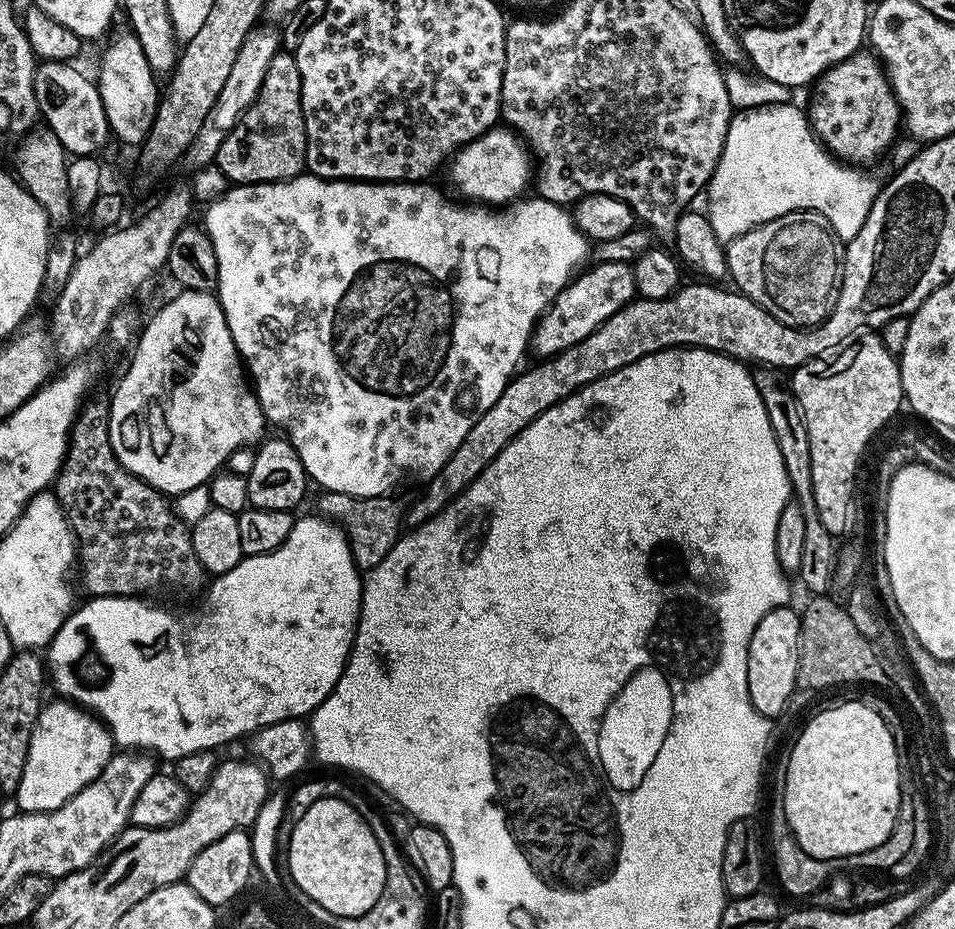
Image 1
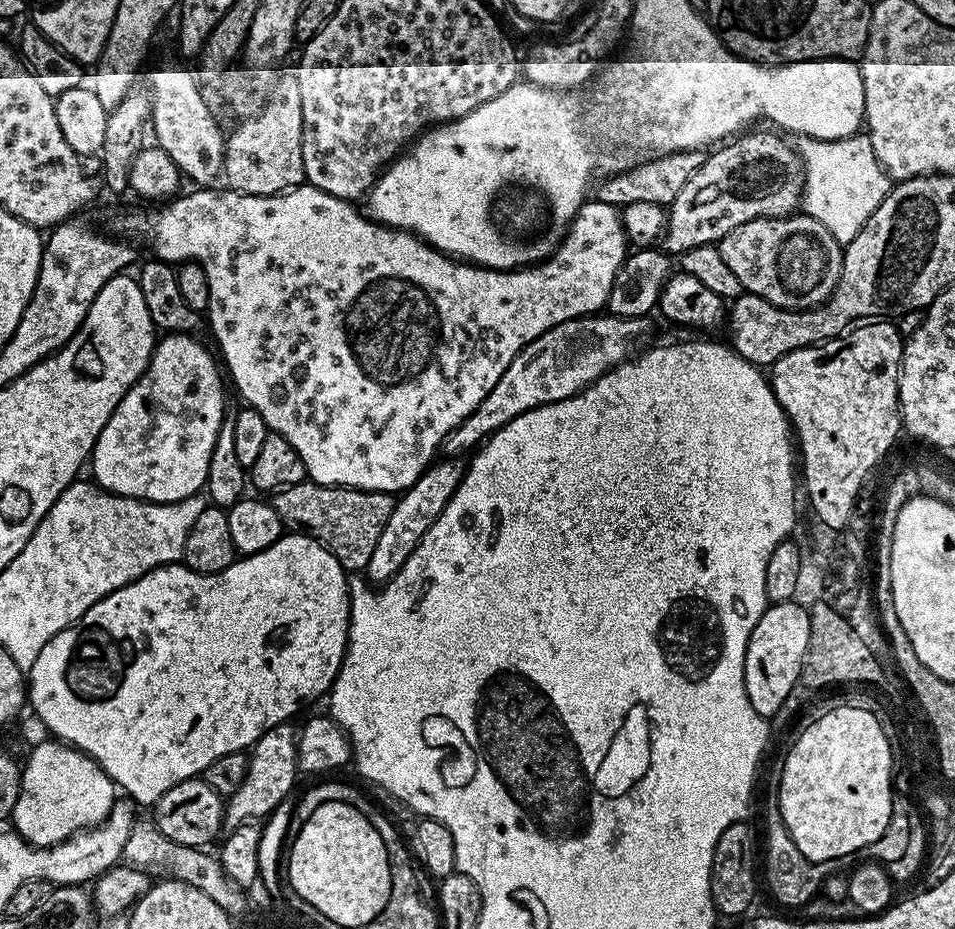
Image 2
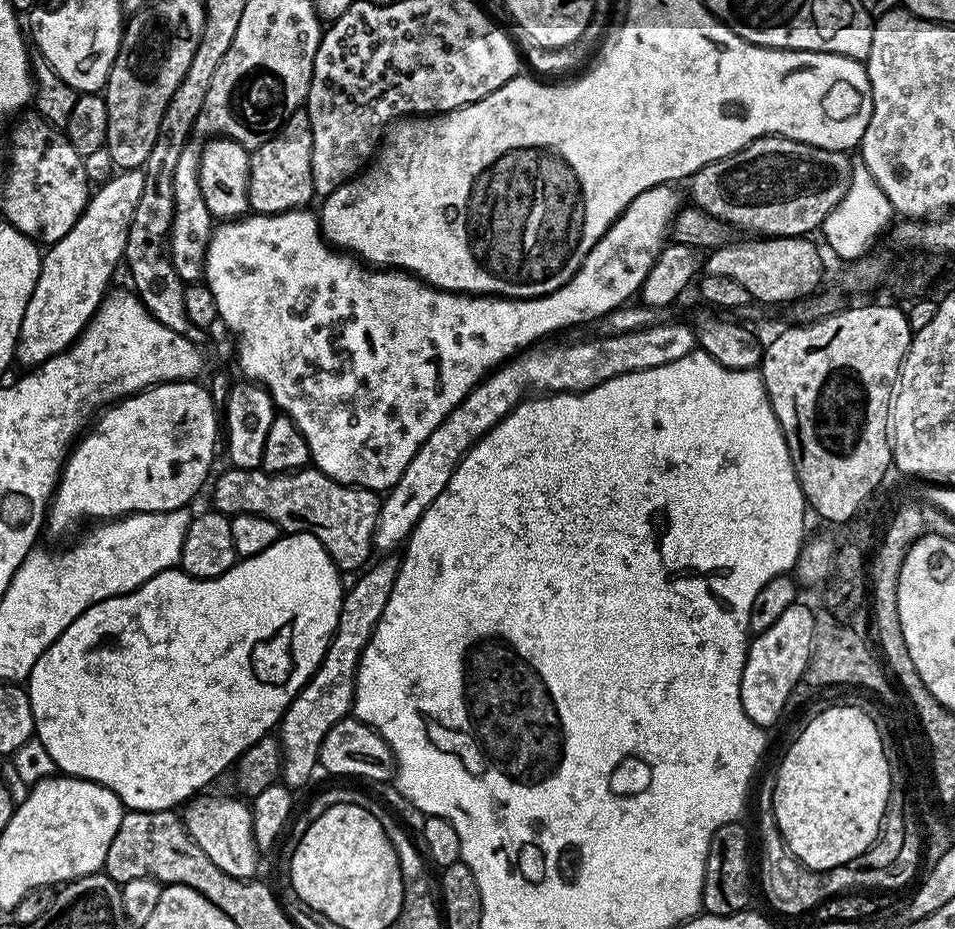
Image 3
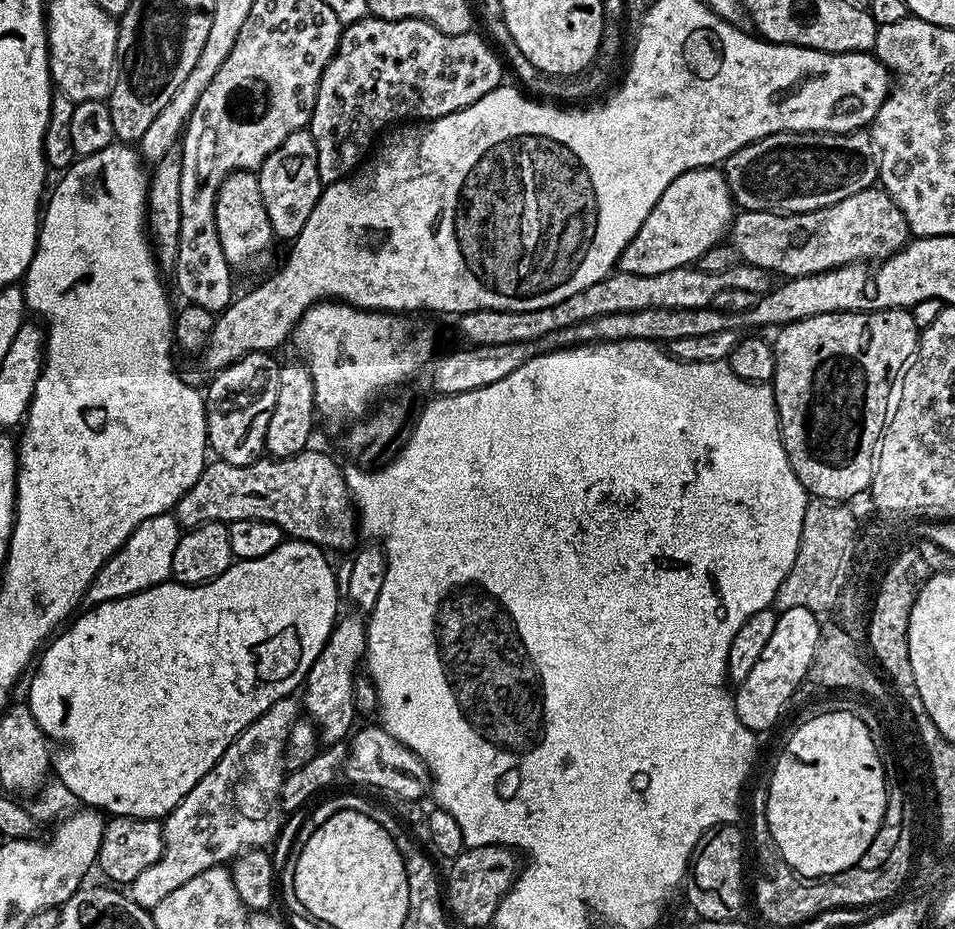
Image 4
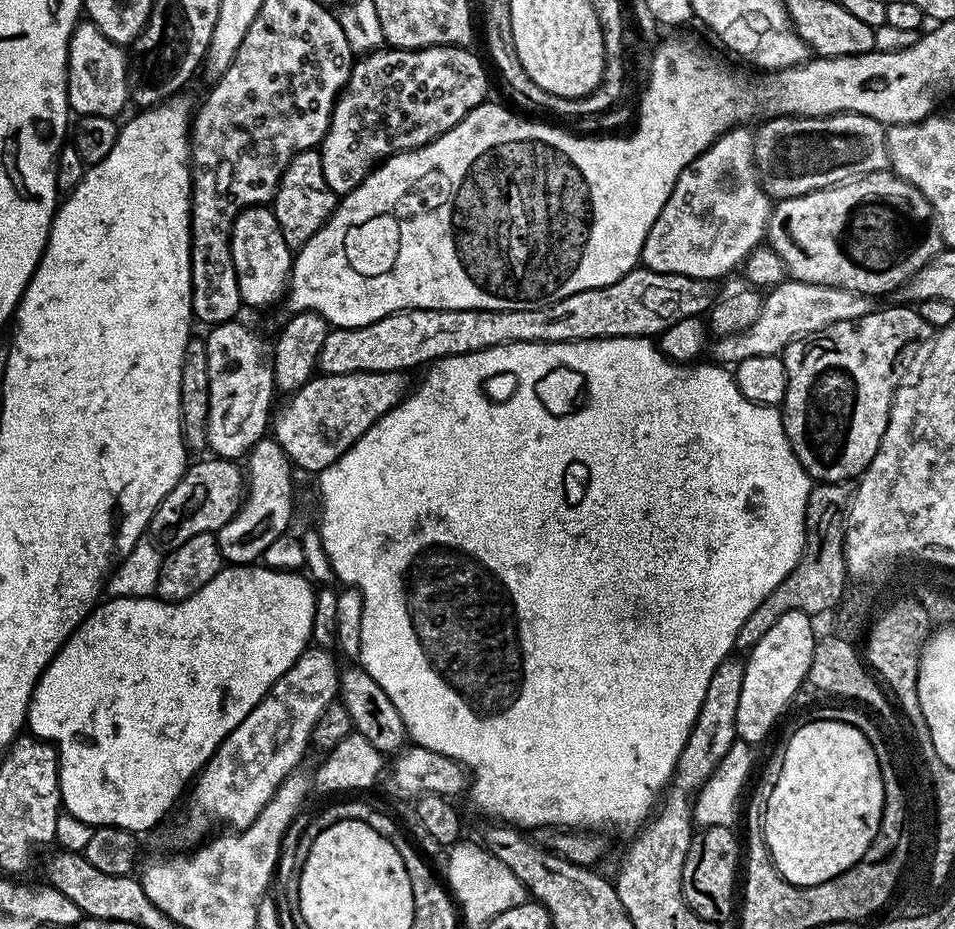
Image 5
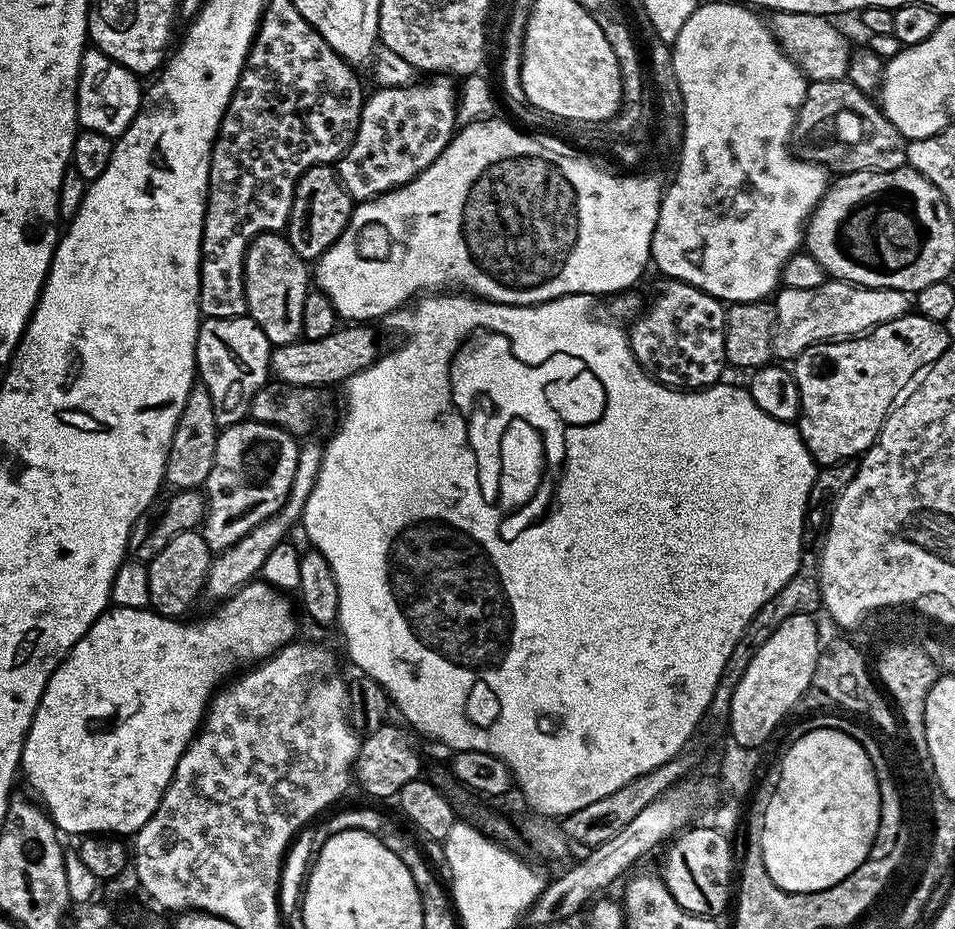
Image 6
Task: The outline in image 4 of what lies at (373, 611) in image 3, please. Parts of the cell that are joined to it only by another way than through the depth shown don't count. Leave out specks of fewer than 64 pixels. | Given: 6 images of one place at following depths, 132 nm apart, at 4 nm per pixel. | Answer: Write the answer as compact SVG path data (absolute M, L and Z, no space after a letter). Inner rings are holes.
M352 610L349 616L341 615L333 624L326 646L322 646L314 666L310 666L308 678L302 685L302 708L307 719L316 725L321 745L347 741L357 723L358 713L354 702L354 686L358 679L356 663L365 659L367 651L368 626L365 617L359 611Z

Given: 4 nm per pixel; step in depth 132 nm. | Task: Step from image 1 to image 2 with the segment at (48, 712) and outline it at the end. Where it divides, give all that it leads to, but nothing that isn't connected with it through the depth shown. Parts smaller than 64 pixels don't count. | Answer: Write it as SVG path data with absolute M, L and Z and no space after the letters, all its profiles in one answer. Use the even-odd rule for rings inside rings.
M55 738L28 753L28 761L23 761L20 773L18 806L14 806L10 817L21 838L38 848L46 848L103 823L118 799L118 789L97 760Z

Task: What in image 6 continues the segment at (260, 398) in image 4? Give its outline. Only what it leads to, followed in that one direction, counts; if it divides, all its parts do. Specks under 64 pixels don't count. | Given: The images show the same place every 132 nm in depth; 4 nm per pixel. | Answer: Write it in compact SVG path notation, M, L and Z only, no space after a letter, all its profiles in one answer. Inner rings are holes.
M249 315L201 319L200 329L196 335L196 371L199 383L204 384L209 391L214 406L214 418L221 429L241 424L243 420L249 419L254 394L258 394L258 390L262 390L265 384L269 383L273 347L266 334L262 334L262 326L258 326L258 322L254 322Z

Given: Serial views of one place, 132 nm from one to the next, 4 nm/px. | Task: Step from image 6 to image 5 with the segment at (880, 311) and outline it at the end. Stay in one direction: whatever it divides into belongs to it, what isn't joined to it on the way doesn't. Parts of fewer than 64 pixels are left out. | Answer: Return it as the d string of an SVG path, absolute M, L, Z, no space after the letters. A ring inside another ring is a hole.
M786 278L764 296L762 314L758 314L754 326L738 334L715 337L710 344L710 356L712 352L711 359L721 366L735 366L748 356L780 356L799 336L809 336L834 322L857 320L873 308L873 301L862 292Z

